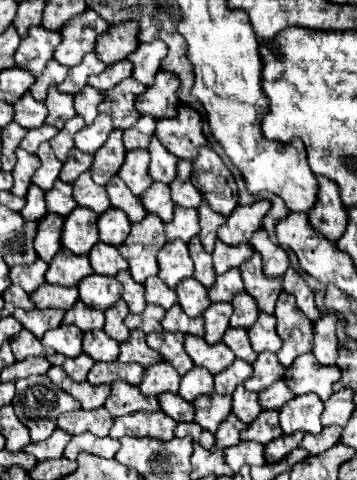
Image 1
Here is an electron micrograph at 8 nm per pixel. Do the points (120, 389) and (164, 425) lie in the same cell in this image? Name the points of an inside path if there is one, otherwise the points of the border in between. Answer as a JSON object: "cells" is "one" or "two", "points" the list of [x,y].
{"cells":"two","points":[[115,419],[119,418],[120,416],[133,414],[134,412],[139,411],[157,412],[158,410],[161,410]]}

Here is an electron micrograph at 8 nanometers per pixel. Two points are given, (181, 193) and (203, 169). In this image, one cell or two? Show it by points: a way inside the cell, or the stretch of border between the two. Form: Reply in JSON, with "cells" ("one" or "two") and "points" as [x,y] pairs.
{"cells":"two","points":[[191,161],[193,168],[191,173],[191,181],[192,184],[194,184],[194,186],[196,186],[196,188],[200,190],[203,199]]}

